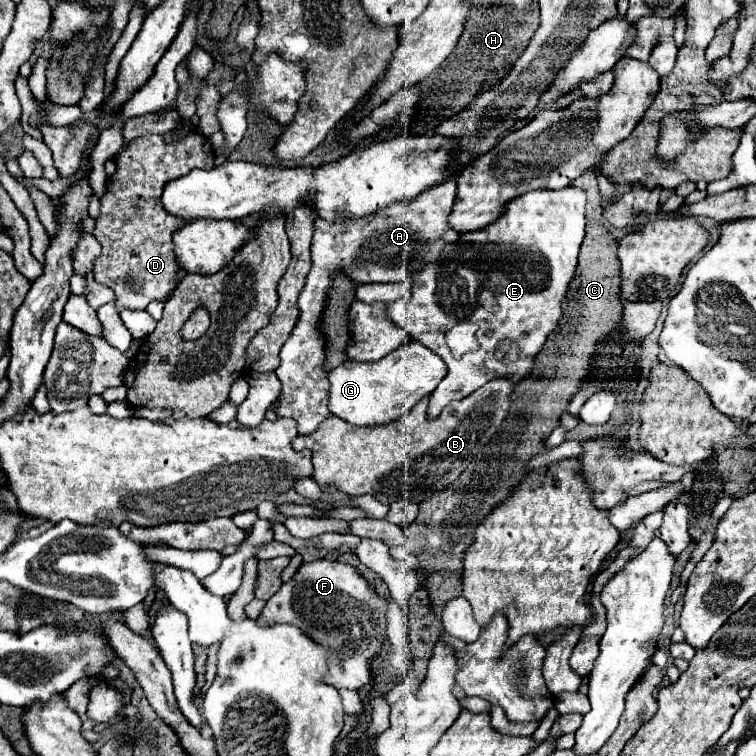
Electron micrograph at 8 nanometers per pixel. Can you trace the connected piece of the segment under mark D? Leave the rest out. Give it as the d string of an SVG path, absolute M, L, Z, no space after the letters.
M196 130L172 144L166 144L160 134L146 134L134 140L116 158L116 172L110 178L108 192L100 198L100 216L96 218L92 232L102 246L92 272L96 282L114 290L114 304L118 312L146 310L146 306L154 300L168 300L176 288L180 266L174 254L172 234L190 224L190 220L168 214L160 204L160 196L168 182L186 176L194 168L214 168L212 144Z

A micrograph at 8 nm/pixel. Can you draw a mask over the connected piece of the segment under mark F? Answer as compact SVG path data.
M314 560L302 564L296 576L290 582L284 582L280 590L266 602L258 624L272 626L272 624L292 624L298 626L306 636L314 642L322 644L328 656L328 672L326 682L338 690L360 690L372 680L372 662L380 656L382 642L386 640L386 610L390 598L384 598L368 584L368 580L356 572L356 568L338 562L338 560Z

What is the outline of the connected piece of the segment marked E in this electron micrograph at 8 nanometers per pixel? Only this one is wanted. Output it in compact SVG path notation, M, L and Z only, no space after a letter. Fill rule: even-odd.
M574 184L558 192L528 192L510 202L494 224L478 232L462 234L456 244L444 248L440 262L428 264L424 272L418 272L412 282L412 298L408 300L406 310L402 310L402 302L388 304L388 316L402 326L412 340L428 346L448 366L448 374L430 396L428 418L436 418L450 400L462 400L494 378L508 378L518 384L522 378L530 376L536 354L562 318L562 302L574 278L578 252L584 240L584 206L586 192ZM466 268L486 276L486 280L478 284L478 290L466 284Z

